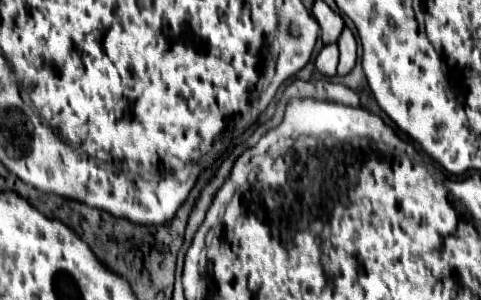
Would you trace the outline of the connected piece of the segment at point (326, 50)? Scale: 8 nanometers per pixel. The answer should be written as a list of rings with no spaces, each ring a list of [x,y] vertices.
[[[326,44],[320,54],[314,60],[314,66],[320,74],[324,76],[334,76],[336,74],[336,64],[338,64],[338,46],[336,44]]]

